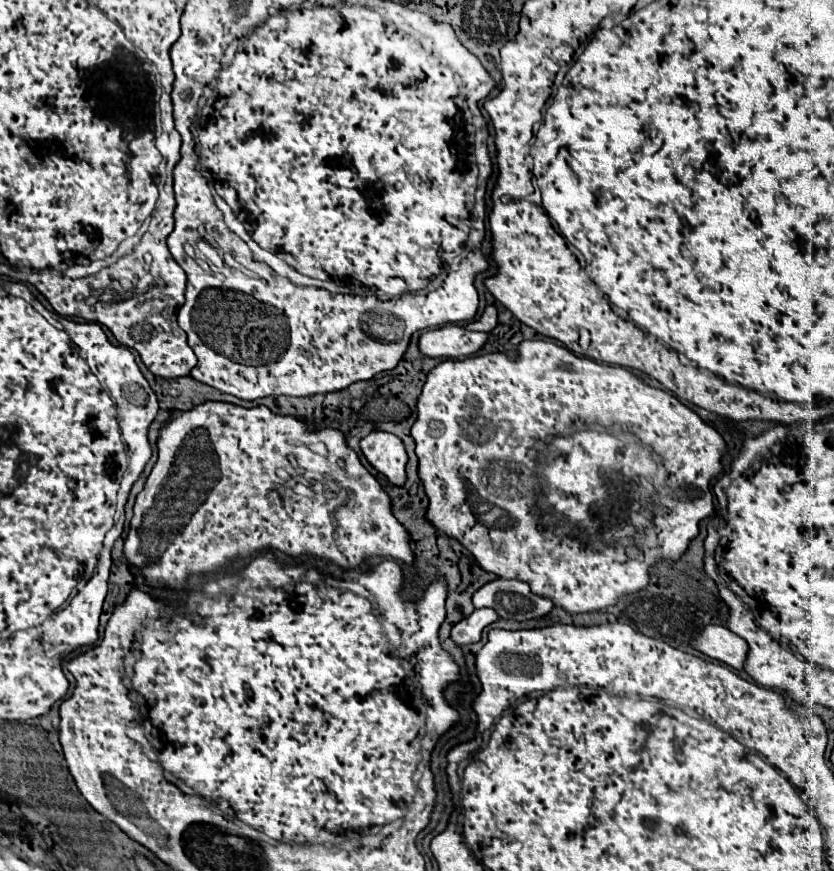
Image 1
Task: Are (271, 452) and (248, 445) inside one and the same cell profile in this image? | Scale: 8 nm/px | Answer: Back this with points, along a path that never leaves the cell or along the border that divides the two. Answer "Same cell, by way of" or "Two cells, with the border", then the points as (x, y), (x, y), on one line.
Same cell, by way of (249, 446)

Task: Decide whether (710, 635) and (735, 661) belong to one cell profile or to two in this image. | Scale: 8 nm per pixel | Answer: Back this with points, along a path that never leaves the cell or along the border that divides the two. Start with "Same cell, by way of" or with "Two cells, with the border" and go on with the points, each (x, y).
Same cell, by way of (729, 659)

